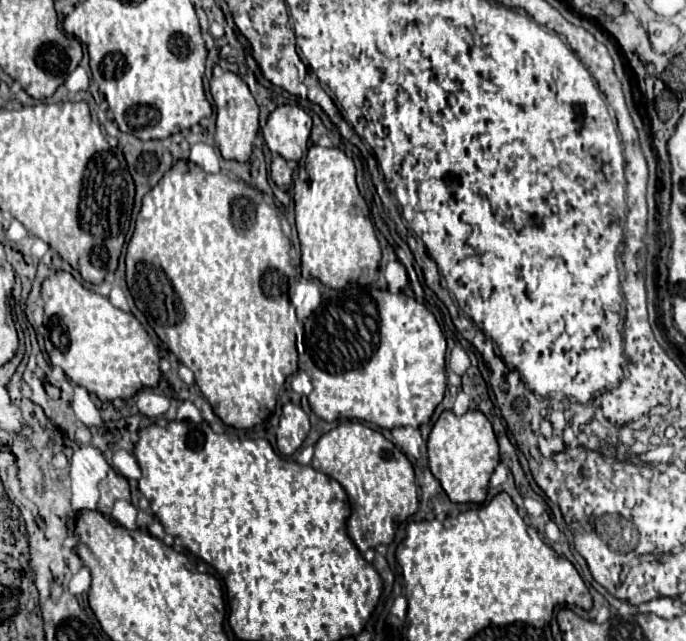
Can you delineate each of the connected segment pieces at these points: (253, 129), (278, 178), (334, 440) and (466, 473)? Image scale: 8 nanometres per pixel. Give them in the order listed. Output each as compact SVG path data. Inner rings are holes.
M232 71L210 79L210 93L216 103L216 145L224 159L244 163L252 155L252 143L258 135L258 105L248 85Z
M274 155L272 157L272 165L270 165L270 177L272 181L280 187L280 189L288 189L292 184L292 175L293 170L287 164L287 161L284 161L280 155Z
M361 421L340 422L336 429L322 435L314 445L312 467L336 479L346 489L352 509L346 529L362 553L378 545L388 545L394 539L398 525L412 517L418 509L412 463L382 433L362 425Z
M452 411L440 415L428 437L428 465L452 503L484 503L488 481L498 461L496 435L480 411L468 411L462 417L456 417Z

